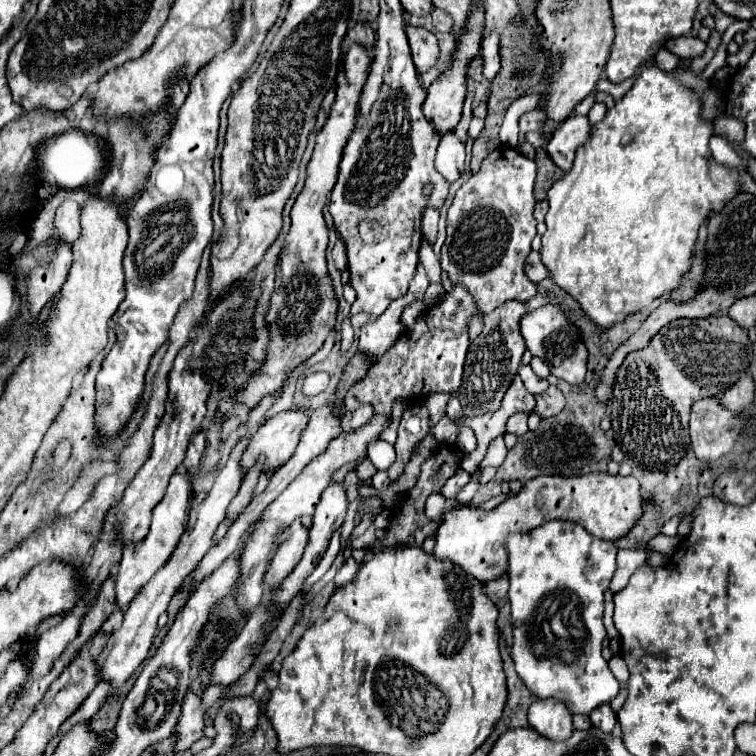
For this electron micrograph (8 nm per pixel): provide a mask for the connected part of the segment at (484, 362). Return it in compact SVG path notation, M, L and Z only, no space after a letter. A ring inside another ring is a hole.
M508 301L496 307L492 313L484 315L484 329L482 333L470 343L466 363L464 363L464 377L460 385L460 405L466 417L492 413L500 407L506 389L510 387L518 367L524 347L524 337L520 335L520 317L526 313L526 305L520 301Z

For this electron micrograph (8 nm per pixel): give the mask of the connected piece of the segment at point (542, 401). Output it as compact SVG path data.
M550 385L544 393L536 395L534 413L542 415L542 417L552 417L552 415L558 415L564 407L566 407L566 397L562 395L562 391L556 385Z

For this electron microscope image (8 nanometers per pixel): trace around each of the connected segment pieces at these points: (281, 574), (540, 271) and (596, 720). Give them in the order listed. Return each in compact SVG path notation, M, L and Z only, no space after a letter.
M296 519L292 523L292 527L288 527L286 539L280 545L280 549L276 551L276 555L272 557L268 573L266 573L266 587L268 589L274 589L302 559L304 547L308 543L308 531L310 529L304 527L302 519Z
M532 251L530 255L528 255L528 259L526 259L526 275L534 281L534 283L540 283L542 279L546 279L546 277L550 277L552 273L550 273L550 269L542 263L542 257L540 257L540 251Z
M608 703L596 707L596 711L592 711L590 715L590 721L592 721L592 727L604 731L604 733L610 733L614 723L616 723L616 713L610 709Z

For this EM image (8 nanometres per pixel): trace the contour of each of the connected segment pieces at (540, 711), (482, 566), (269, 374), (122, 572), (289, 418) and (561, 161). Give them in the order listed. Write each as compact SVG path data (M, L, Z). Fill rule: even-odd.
M542 699L528 709L528 723L550 741L566 741L572 735L572 715L556 699Z
M586 473L586 475L540 475L524 483L516 497L506 499L492 511L478 507L454 507L444 513L436 533L434 551L438 559L456 563L464 573L474 575L486 583L506 573L506 537L510 533L528 533L548 519L570 519L580 523L588 533L596 533L600 539L616 541L624 537L636 519L642 515L642 497L636 477L610 475L610 473Z
M362 21L350 27L342 41L342 53L338 63L336 75L336 103L332 105L330 119L326 121L324 129L316 137L314 155L308 163L308 177L302 193L298 195L292 207L292 225L286 237L286 243L280 253L278 263L278 283L272 295L272 305L268 311L268 327L272 333L272 343L268 347L268 359L260 373L256 373L244 391L240 391L232 401L220 405L224 415L236 413L242 421L246 421L248 413L266 393L276 393L282 381L294 371L296 363L306 361L314 355L328 337L328 331L336 325L338 313L338 299L334 295L332 279L326 269L326 245L328 245L328 229L324 223L322 209L326 205L328 193L336 185L338 179L338 165L348 143L348 135L352 135L352 123L356 123L356 103L360 103L360 91L364 89L370 65L372 65L372 51L376 41L376 31L372 23Z
M178 469L170 479L166 497L152 511L152 523L150 523L148 535L140 543L132 543L132 545L124 547L122 561L118 565L118 573L116 573L116 581L114 581L118 609L126 609L132 603L132 599L140 593L140 589L152 579L152 575L156 571L160 571L160 567L164 567L164 563L168 563L168 559L172 557L172 551L176 549L176 545L180 543L180 537L186 531L190 503L192 503L190 473L186 469Z
M288 409L272 419L268 419L258 433L254 433L248 451L242 457L242 469L244 473L256 463L260 455L266 455L264 471L270 471L278 465L284 465L296 451L302 431L308 423L308 409Z
M570 115L554 131L552 139L546 145L546 151L560 169L568 171L572 167L576 149L580 145L584 145L588 139L590 139L590 121L588 121L588 117Z

